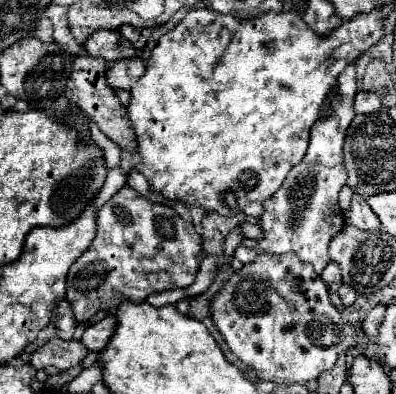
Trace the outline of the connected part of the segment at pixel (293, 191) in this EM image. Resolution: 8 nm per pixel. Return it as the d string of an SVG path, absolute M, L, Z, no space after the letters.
M347 64L347 68L339 74L335 96L331 100L331 112L325 118L319 118L311 128L309 148L303 160L291 168L287 174L281 190L265 202L265 212L259 218L259 226L265 230L265 238L259 240L259 246L255 250L247 246L239 246L235 250L235 258L241 262L251 262L259 250L269 250L271 254L287 254L295 252L301 260L313 264L317 274L329 264L329 242L333 234L341 232L345 226L343 210L337 204L337 194L341 186L347 180L345 168L343 168L343 138L345 130L351 124L355 112L353 112L353 98L357 94L355 84L355 66Z

